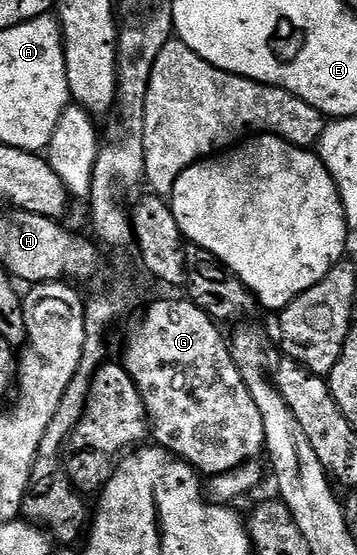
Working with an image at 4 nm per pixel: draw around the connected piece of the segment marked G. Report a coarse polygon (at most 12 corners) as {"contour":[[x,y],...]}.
{"contour":[[156,301],[122,358],[151,440],[201,474],[265,452],[221,326]]}

